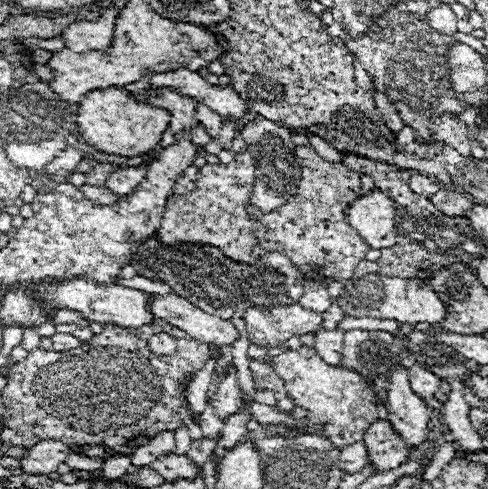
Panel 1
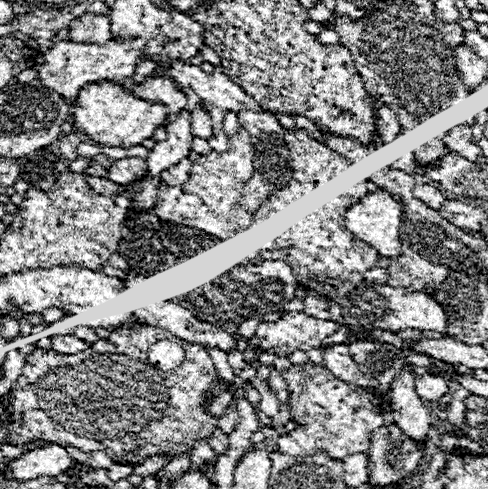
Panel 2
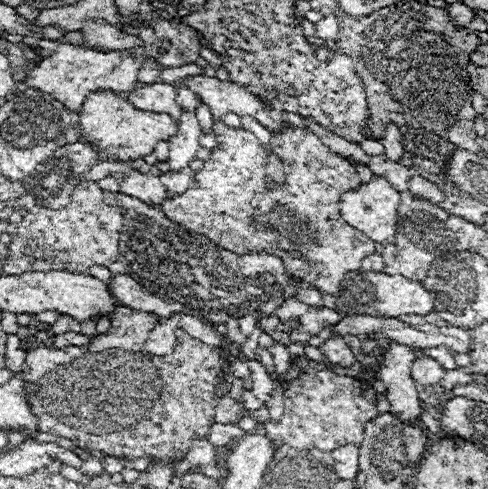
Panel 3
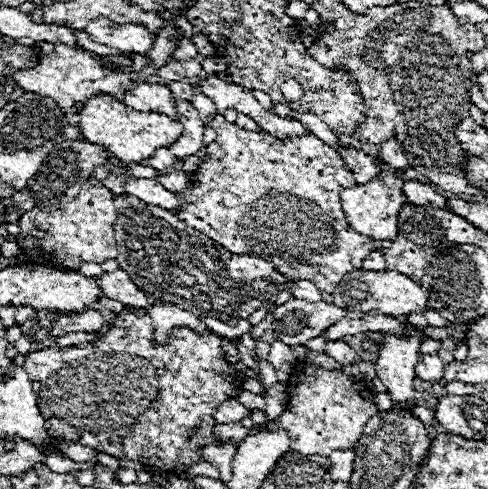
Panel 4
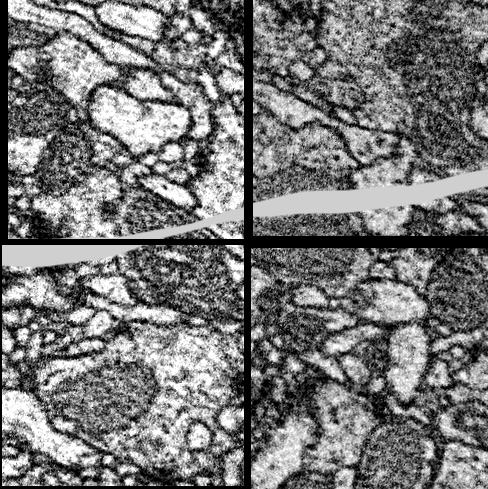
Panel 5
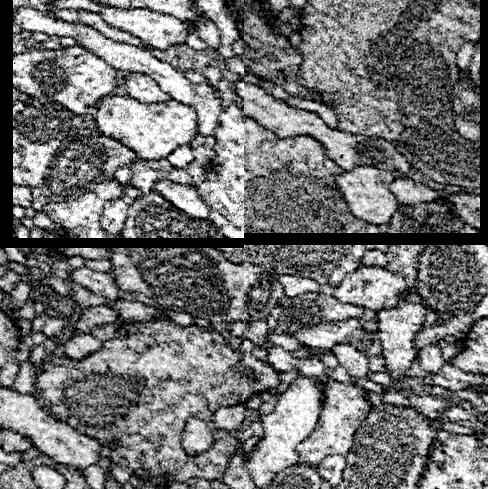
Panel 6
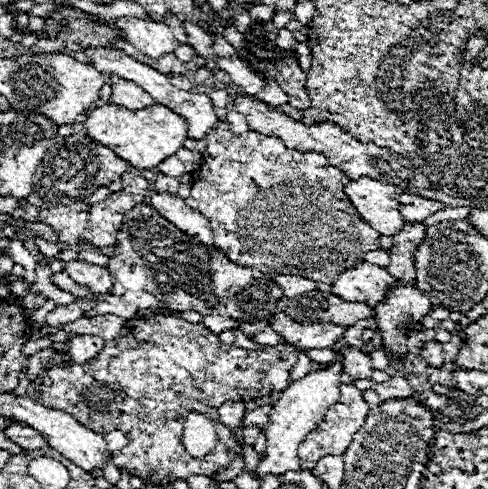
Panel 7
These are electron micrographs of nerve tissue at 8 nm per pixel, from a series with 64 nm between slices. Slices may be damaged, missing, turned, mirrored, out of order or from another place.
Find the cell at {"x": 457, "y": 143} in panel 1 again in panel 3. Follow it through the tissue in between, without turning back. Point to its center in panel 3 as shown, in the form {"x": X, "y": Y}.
{"x": 462, "y": 134}

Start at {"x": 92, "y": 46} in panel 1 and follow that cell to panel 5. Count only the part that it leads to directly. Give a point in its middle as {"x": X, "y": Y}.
{"x": 137, "y": 21}

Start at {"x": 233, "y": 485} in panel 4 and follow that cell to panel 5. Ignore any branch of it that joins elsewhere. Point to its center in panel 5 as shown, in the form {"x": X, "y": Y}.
{"x": 283, "y": 459}

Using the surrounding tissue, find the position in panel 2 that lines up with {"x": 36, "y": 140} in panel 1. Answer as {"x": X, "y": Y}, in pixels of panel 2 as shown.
{"x": 30, "y": 129}

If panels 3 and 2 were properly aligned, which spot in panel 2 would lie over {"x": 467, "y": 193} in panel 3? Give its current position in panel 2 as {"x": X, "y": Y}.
{"x": 472, "y": 202}

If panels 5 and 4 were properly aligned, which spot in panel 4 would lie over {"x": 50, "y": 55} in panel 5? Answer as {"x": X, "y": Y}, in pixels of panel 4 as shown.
{"x": 44, "y": 71}

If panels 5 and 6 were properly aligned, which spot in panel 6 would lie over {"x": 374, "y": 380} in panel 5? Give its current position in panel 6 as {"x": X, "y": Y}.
{"x": 367, "y": 368}

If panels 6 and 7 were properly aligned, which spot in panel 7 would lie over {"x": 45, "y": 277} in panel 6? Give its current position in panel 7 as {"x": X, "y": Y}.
{"x": 46, "y": 274}

